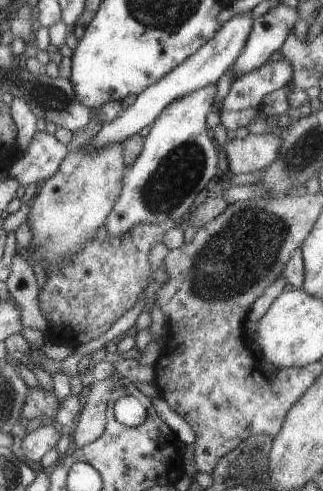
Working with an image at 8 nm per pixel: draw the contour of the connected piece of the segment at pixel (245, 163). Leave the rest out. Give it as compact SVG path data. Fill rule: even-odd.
M248 133L244 138L234 138L223 145L228 171L248 174L270 164L281 148L281 135Z

